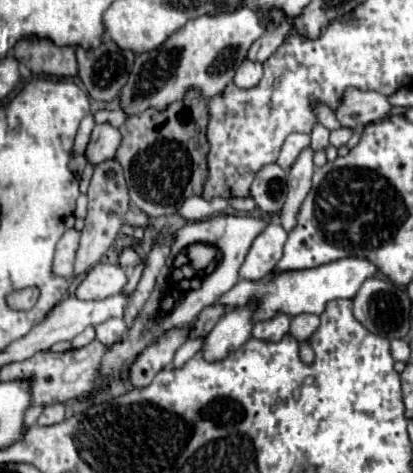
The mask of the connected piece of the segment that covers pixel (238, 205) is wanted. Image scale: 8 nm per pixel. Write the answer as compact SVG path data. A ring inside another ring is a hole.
M251 196L233 198L233 200L231 200L231 206L233 206L235 210L239 210L239 212L253 212L253 210L257 210L257 204L255 204L255 200L253 200Z

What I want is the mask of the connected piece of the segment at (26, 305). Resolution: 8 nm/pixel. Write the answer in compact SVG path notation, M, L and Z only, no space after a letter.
M23 288L23 290L9 294L5 300L7 300L7 306L13 310L29 310L35 306L37 296L39 296L39 292L35 288Z

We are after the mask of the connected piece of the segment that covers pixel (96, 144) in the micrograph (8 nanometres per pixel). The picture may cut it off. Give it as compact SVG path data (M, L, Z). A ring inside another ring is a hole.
M109 122L105 124L97 124L93 134L91 134L91 142L87 146L87 160L93 164L99 164L101 160L109 160L115 156L117 148L121 144L121 132L119 128L111 126Z

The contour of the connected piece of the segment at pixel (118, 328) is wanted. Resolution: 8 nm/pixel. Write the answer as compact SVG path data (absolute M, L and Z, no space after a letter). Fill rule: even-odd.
M109 318L97 326L97 340L103 344L113 344L113 342L123 338L125 328L127 326L125 326L123 318Z

